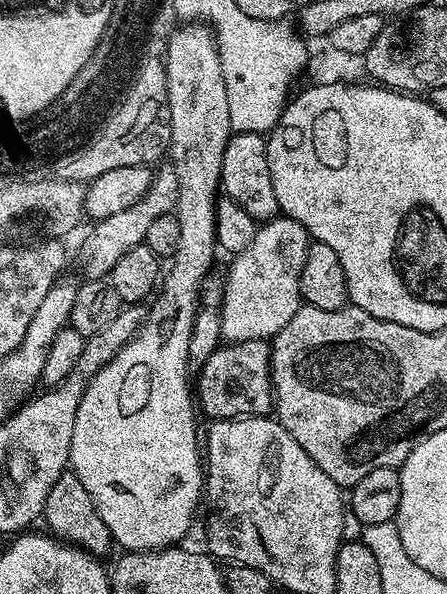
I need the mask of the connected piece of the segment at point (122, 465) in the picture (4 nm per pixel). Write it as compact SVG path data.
M206 24L199 27L189 27L187 31L181 31L181 35L173 38L173 47L169 47L169 60L166 69L167 81L167 101L169 102L169 116L171 117L171 141L169 142L168 158L172 160L175 173L178 175L178 195L175 206L175 214L179 221L179 245L175 253L167 263L167 270L159 283L159 290L152 300L153 308L148 308L145 322L142 323L140 331L134 335L133 339L99 373L95 373L93 380L87 385L83 397L79 401L79 409L75 413L75 429L71 432L71 453L69 454L69 467L75 477L91 493L91 501L103 517L103 525L111 533L114 544L122 552L131 551L161 551L165 547L172 547L182 542L181 538L193 527L193 518L197 515L197 506L202 506L203 492L205 489L205 468L203 466L203 447L199 442L199 431L197 435L197 417L195 411L195 401L191 396L191 379L187 374L188 346L191 340L193 319L196 317L199 300L201 297L201 286L203 281L214 270L213 251L218 250L217 226L215 225L215 209L219 198L219 188L221 185L221 170L223 169L223 149L227 149L227 141L233 131L231 125L231 113L229 112L229 98L227 97L227 85L223 85L223 69L219 65L219 53L217 52L217 41L213 37L213 32Z

